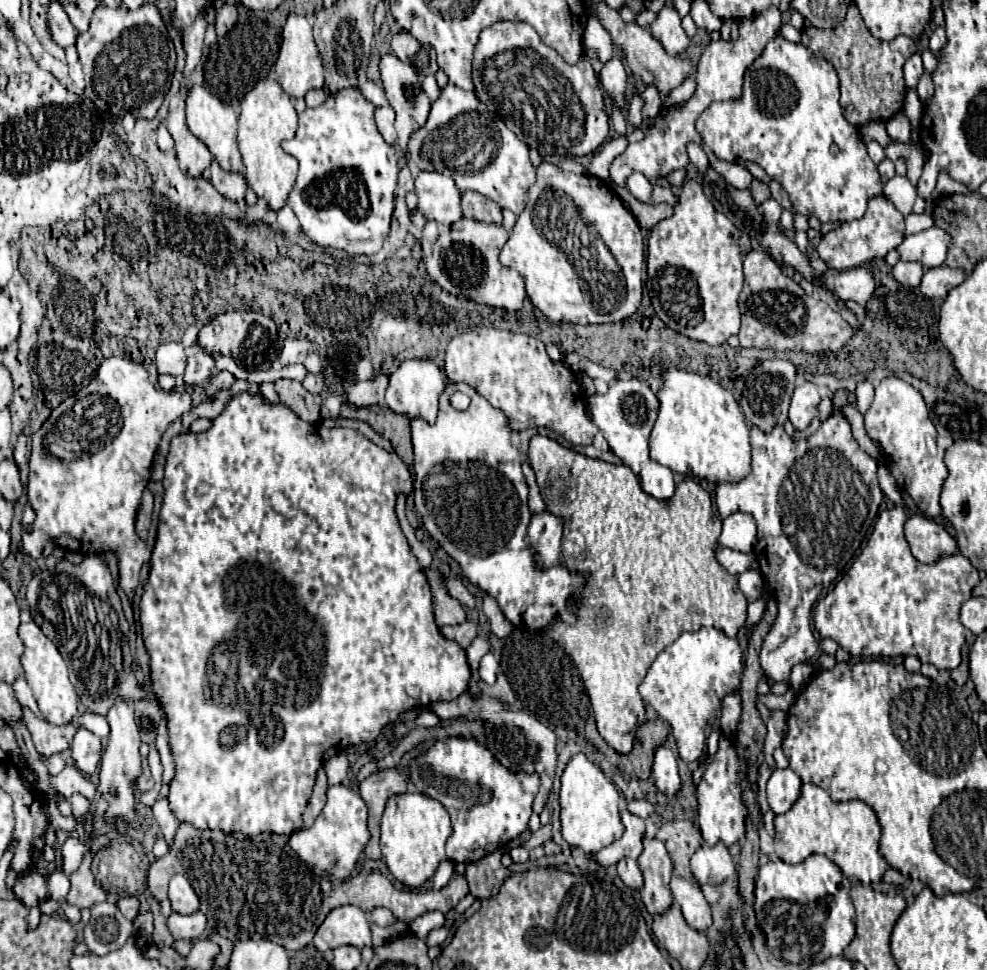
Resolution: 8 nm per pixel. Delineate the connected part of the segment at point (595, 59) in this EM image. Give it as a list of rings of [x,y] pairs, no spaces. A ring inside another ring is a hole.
[[[590,16],[588,24],[586,24],[584,44],[586,44],[586,56],[594,68],[596,80],[600,84],[600,70],[614,56],[614,44],[612,44],[608,30],[594,16]]]

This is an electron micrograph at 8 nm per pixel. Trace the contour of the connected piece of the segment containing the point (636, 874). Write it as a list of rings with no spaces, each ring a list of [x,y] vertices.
[[[622,858],[618,864],[616,864],[616,872],[620,876],[620,880],[632,888],[632,890],[640,890],[642,888],[642,872],[636,864],[636,860],[632,858]]]

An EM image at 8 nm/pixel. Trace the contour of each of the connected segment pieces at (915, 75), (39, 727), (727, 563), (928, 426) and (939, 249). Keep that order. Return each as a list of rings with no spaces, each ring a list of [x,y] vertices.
[[[916,52],[916,54],[912,54],[912,56],[906,60],[906,64],[904,64],[904,80],[906,80],[906,86],[908,86],[908,88],[916,88],[918,78],[922,76],[922,72],[924,72],[924,68],[922,68],[922,58],[920,58],[920,54]]]
[[[22,708],[22,720],[26,722],[26,726],[32,734],[36,750],[44,756],[68,750],[74,734],[76,734],[76,728],[72,724],[52,726],[46,720],[38,718],[30,708]]]
[[[718,548],[716,552],[718,562],[732,574],[738,576],[750,568],[758,568],[754,554],[744,554],[744,552],[734,552],[730,548]]]
[[[888,376],[882,378],[876,386],[874,400],[866,412],[866,432],[876,440],[884,452],[884,460],[898,486],[910,494],[914,504],[928,516],[934,518],[940,514],[940,488],[948,476],[944,458],[936,448],[936,428],[928,420],[926,402],[914,386],[908,382]]]
[[[934,226],[930,230],[906,236],[896,250],[900,252],[900,260],[920,260],[926,268],[934,268],[944,264],[950,242],[950,234]]]

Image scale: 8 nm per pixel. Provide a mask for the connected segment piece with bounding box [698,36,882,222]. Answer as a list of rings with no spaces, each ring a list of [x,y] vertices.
[[[776,36],[766,44],[762,56],[746,70],[744,90],[740,100],[714,102],[698,118],[702,142],[726,162],[746,160],[756,162],[766,174],[780,182],[788,192],[794,208],[804,216],[818,216],[822,222],[858,220],[864,216],[868,200],[882,194],[882,182],[876,164],[868,158],[864,142],[840,110],[840,90],[834,66],[816,56],[810,48]]]

